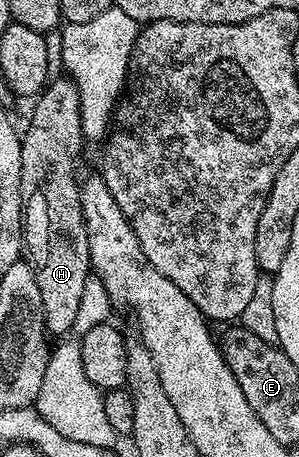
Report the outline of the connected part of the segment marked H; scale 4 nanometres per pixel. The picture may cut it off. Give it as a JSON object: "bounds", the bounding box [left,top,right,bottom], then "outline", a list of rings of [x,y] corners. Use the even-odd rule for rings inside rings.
{"bounds":[20,78,92,338],"outline":[[[71,78],[63,79],[53,79],[35,97],[33,104],[36,105],[28,120],[28,133],[23,133],[20,142],[24,252],[38,278],[44,327],[51,335],[53,332],[56,338],[67,337],[72,332],[78,305],[82,303],[82,290],[86,290],[92,267],[86,222],[82,214],[80,184],[76,180],[76,163],[80,160],[86,137],[82,130],[78,90]]]}

